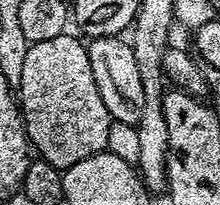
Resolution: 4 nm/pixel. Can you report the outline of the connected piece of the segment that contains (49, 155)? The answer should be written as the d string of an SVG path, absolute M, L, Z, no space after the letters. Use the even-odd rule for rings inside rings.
M65 31L57 38L29 44L26 60L22 63L22 87L18 91L20 116L24 118L24 129L28 132L31 148L35 152L37 149L40 159L61 171L74 167L74 163L82 163L82 159L105 152L114 128L114 120L94 83L88 46L79 36L76 37Z

